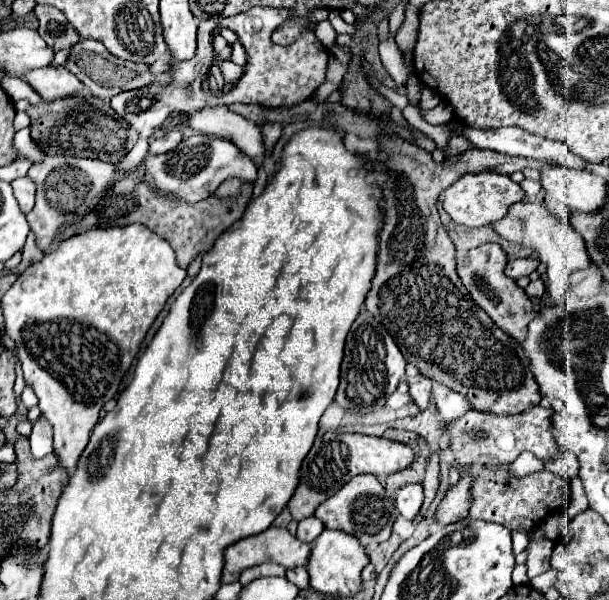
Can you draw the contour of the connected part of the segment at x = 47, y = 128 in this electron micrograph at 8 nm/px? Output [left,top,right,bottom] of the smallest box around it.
[26,91,138,163]

